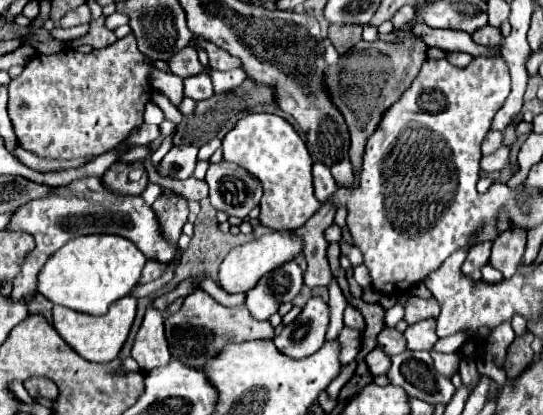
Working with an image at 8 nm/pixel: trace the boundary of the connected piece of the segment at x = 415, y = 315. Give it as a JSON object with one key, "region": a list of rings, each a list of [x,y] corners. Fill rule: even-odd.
{"region":[[[408,299],[408,307],[406,307],[406,315],[404,319],[408,321],[408,325],[418,323],[422,319],[428,317],[438,317],[438,303],[436,299]]]}

